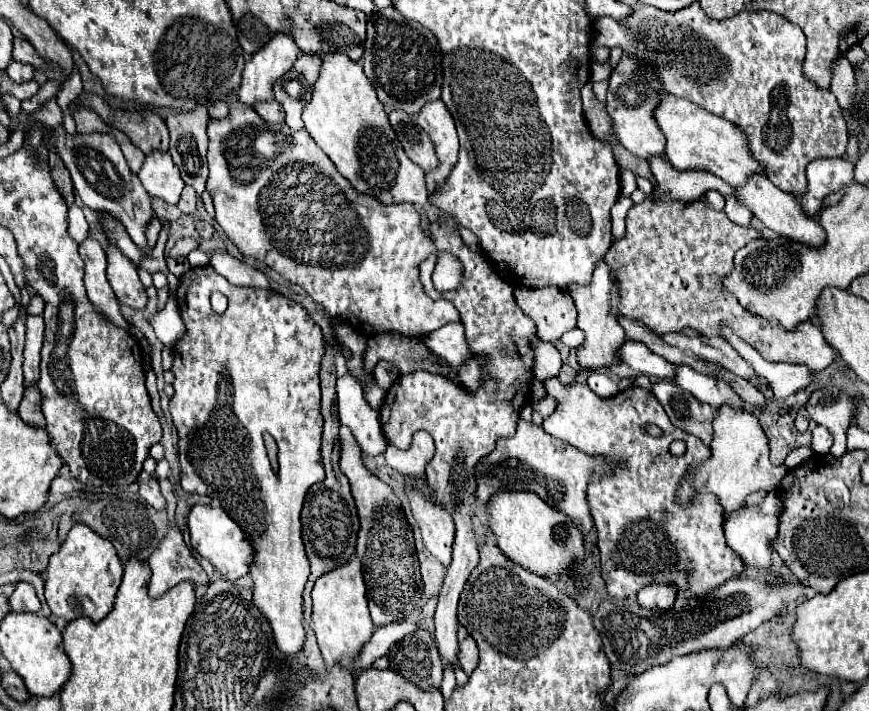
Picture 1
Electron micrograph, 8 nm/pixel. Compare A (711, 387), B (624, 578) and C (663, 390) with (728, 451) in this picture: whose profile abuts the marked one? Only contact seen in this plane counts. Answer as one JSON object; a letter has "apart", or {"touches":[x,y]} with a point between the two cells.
{"A":{"touches":[730,405]},"B":{"touches":[699,493]},"C":{"touches":[712,428]}}

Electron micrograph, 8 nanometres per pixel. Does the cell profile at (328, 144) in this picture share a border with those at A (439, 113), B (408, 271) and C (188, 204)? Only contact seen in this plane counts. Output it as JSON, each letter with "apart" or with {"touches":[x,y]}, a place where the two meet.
{"A":{"touches":[425,184]},"B":{"touches":[349,181]},"C":"apart"}

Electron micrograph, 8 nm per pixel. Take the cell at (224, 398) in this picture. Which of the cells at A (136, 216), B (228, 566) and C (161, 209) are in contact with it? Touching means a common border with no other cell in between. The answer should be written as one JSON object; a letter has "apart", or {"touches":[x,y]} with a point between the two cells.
{"A":"apart","B":{"touches":[241,531]},"C":"apart"}

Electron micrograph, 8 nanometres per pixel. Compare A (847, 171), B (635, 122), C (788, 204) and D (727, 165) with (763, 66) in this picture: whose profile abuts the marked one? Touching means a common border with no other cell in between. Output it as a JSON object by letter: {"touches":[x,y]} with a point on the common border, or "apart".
{"A":{"touches":[812,161]},"B":{"touches":[648,66]},"C":{"touches":[776,185]},"D":{"touches":[724,120]}}

